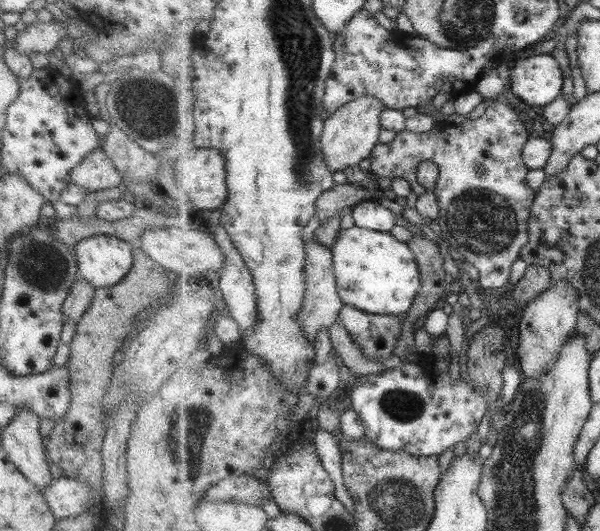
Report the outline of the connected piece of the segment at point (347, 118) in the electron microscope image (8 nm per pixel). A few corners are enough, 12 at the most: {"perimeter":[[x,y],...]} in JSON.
{"perimeter":[[364,95],[325,120],[333,172],[371,157],[386,105]]}

